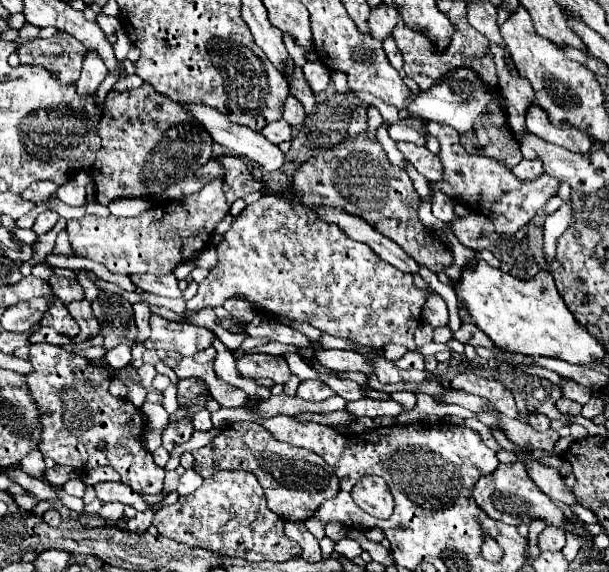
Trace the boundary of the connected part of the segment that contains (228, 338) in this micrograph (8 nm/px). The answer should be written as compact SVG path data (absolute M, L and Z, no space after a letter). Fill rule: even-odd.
M215 326L215 336L229 348L229 350L239 350L241 348L241 344L243 344L243 340L245 340L245 334L233 334L233 332L229 332L229 330L225 330L223 326Z

